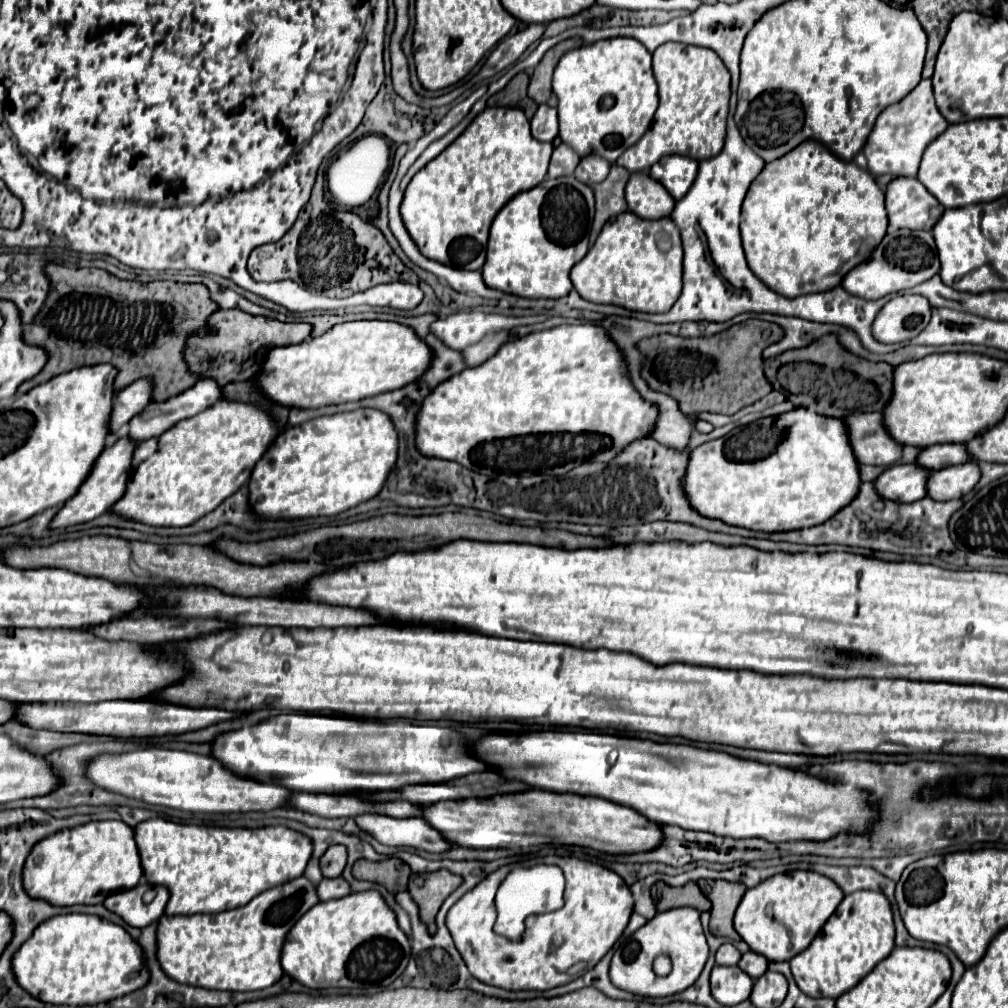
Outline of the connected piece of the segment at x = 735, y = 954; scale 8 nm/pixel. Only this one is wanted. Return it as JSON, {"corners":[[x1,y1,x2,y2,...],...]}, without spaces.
{"corners":[[722,944,716,952,718,966,736,966,738,960,740,960,740,952,732,944]]}

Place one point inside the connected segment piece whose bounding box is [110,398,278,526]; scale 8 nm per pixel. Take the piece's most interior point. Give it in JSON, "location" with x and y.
{"location":[177,477]}

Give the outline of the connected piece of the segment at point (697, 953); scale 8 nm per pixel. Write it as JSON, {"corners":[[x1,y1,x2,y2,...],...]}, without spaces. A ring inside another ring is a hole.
{"corners":[[674,908,656,914,642,928,638,928,622,948,614,952,610,962,610,980,616,988,638,996,672,996,696,982,706,958,708,944,700,924,700,912,696,912,694,908],[662,952,666,952,672,958,672,972,666,978,658,978,652,972,652,960]]}

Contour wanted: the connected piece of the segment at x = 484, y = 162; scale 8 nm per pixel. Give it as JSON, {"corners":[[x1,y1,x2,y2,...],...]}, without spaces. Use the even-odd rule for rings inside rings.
{"corners":[[486,108,482,114,478,114,474,118,474,122,440,154,436,156,432,162,428,162,408,184,406,192,404,192,404,200,402,200,402,206,400,206,400,216,404,220,404,226,408,230,408,234,412,236,414,244,420,248,420,252,430,258,430,260,436,260,440,264,448,264,452,268,464,268,464,270,482,270,484,266,484,260,486,260,486,240,488,240,488,230,490,230,490,224,494,220,494,216,498,214,498,210,510,200,514,198,516,194,520,192,526,192,534,186,538,186,544,176,546,176,546,170,548,170,548,162,550,162,550,154,552,154,552,144,548,142,538,142,530,136,530,122,528,118,524,116,524,112,520,108]]}

